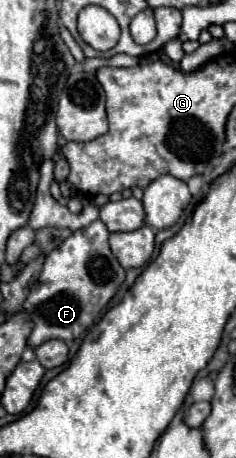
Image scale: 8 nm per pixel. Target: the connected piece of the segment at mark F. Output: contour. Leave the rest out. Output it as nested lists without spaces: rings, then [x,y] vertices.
[[[96,220],[76,230],[70,238],[66,238],[58,248],[54,248],[48,254],[40,278],[32,286],[22,306],[32,316],[34,322],[28,346],[36,348],[52,338],[76,340],[96,322],[108,300],[116,294],[116,290],[124,282],[124,268],[110,252],[108,236],[110,232],[104,226],[104,222]]]

